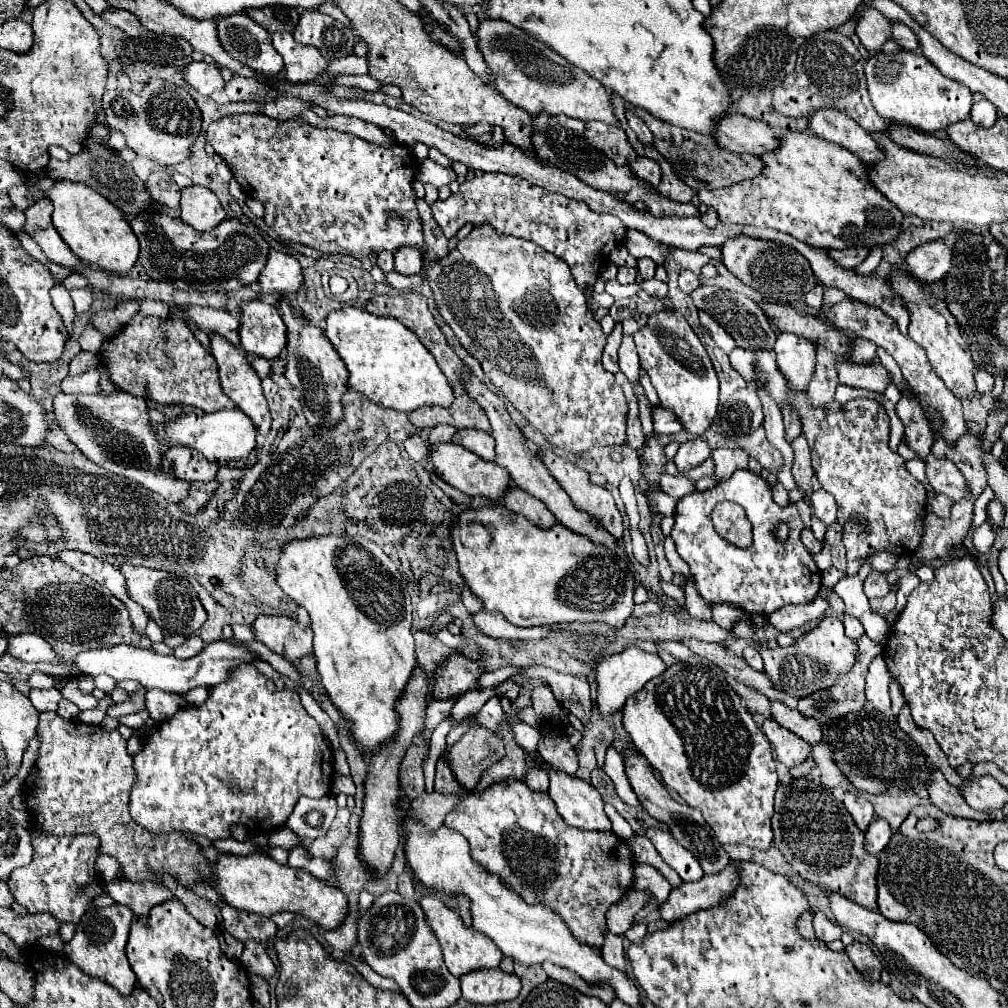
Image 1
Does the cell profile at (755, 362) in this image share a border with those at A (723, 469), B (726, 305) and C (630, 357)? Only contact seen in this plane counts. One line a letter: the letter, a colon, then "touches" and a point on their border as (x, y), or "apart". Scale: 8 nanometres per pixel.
A: apart
B: touches (753, 350)
C: apart

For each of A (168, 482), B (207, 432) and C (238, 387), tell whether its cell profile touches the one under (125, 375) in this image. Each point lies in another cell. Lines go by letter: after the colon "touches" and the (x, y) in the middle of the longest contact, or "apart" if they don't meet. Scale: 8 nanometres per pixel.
A: touches (133, 393)
B: touches (216, 410)
C: touches (220, 381)

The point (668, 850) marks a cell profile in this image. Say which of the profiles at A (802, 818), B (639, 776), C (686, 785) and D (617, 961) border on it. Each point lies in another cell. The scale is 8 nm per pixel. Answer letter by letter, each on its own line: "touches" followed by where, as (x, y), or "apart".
A: apart
B: touches (686, 849)
C: apart
D: apart

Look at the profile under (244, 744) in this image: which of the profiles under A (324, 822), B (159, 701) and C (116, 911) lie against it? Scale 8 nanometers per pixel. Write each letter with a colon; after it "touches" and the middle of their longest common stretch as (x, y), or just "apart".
A: touches (304, 796)
B: touches (174, 713)
C: apart

